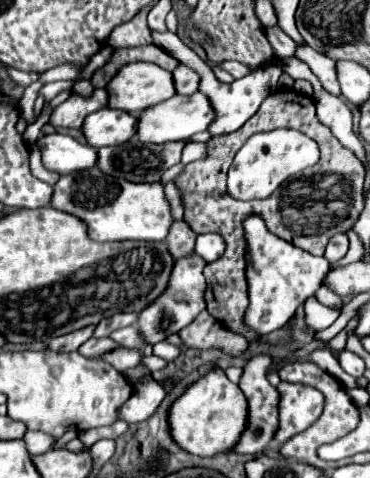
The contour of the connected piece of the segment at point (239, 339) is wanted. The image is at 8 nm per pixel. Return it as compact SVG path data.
M204 310L194 321L178 332L182 344L194 350L222 350L230 356L242 356L248 348L248 340L232 330L224 328L216 318Z

